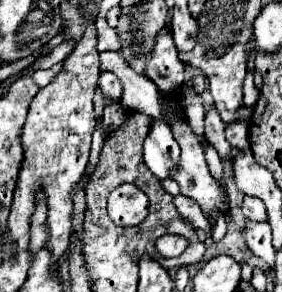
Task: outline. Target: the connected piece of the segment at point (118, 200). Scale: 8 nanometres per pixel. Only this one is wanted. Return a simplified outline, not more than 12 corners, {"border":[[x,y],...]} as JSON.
{"border":[[125,183],[111,191],[107,211],[115,225],[137,227],[149,199]]}

